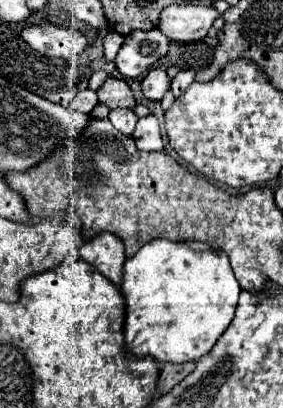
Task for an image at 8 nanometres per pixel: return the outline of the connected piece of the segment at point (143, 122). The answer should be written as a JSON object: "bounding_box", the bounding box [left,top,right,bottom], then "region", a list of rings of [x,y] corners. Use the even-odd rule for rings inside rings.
{"bounding_box":[133,114,165,152],"region":[[[153,114],[139,118],[133,138],[135,138],[137,148],[145,150],[145,152],[159,152],[165,148],[163,138],[161,138],[161,130],[159,130],[159,122]]]}

